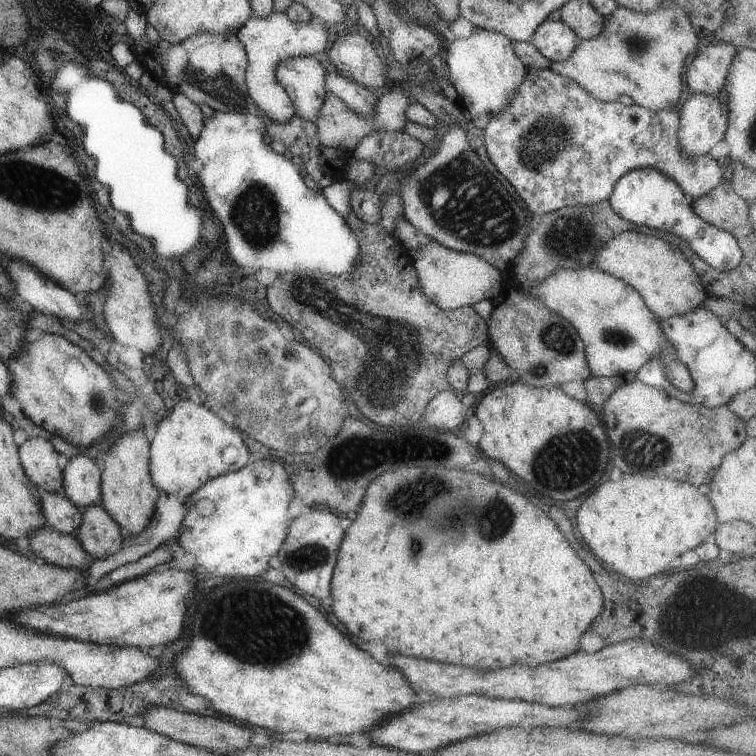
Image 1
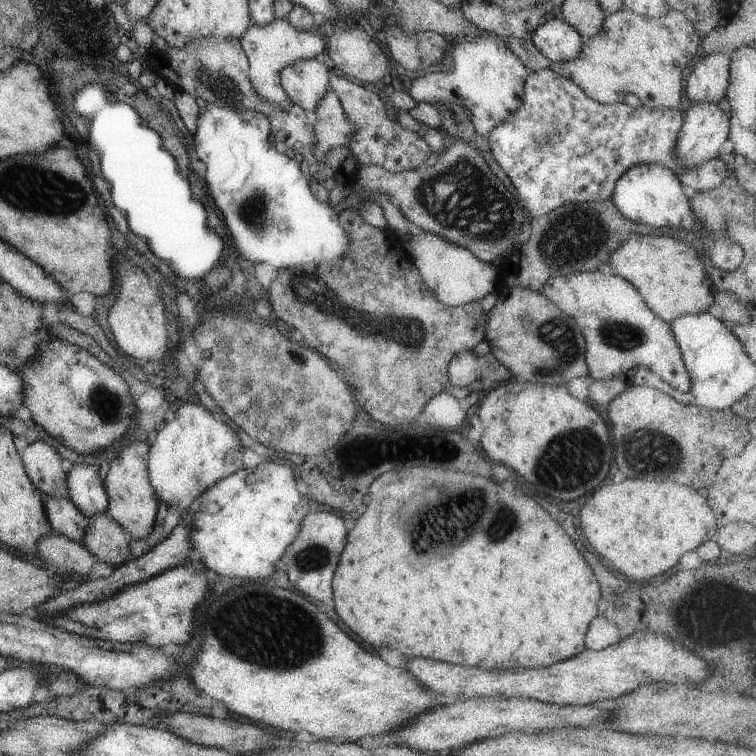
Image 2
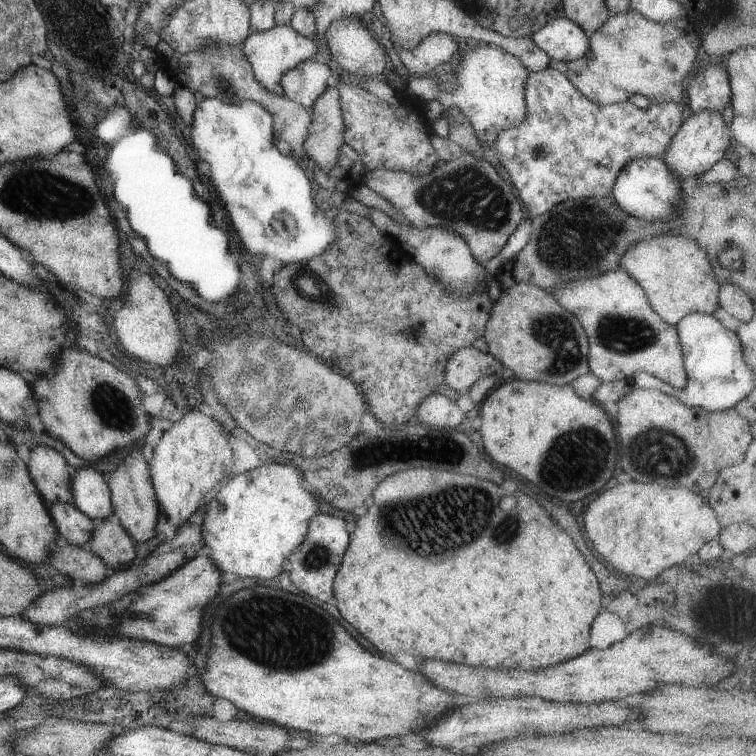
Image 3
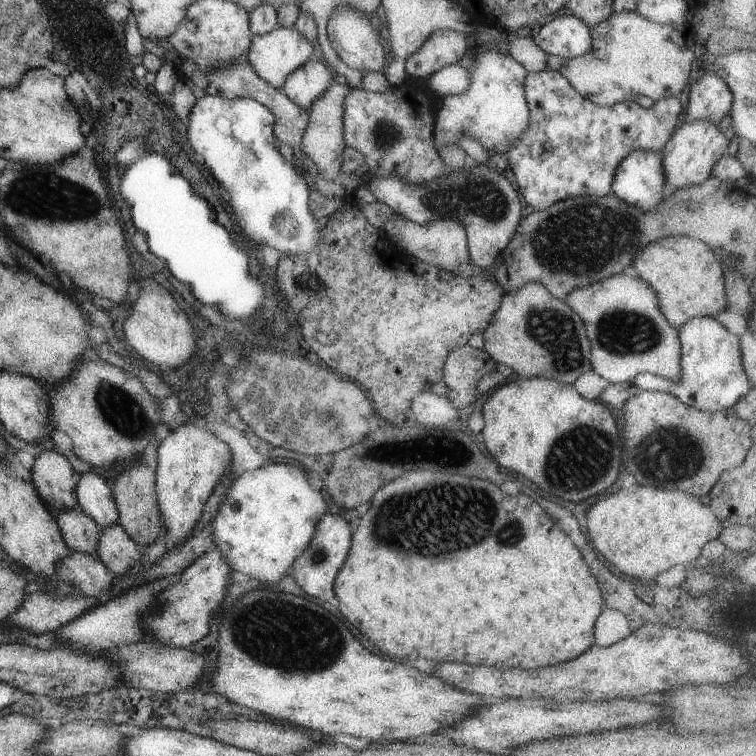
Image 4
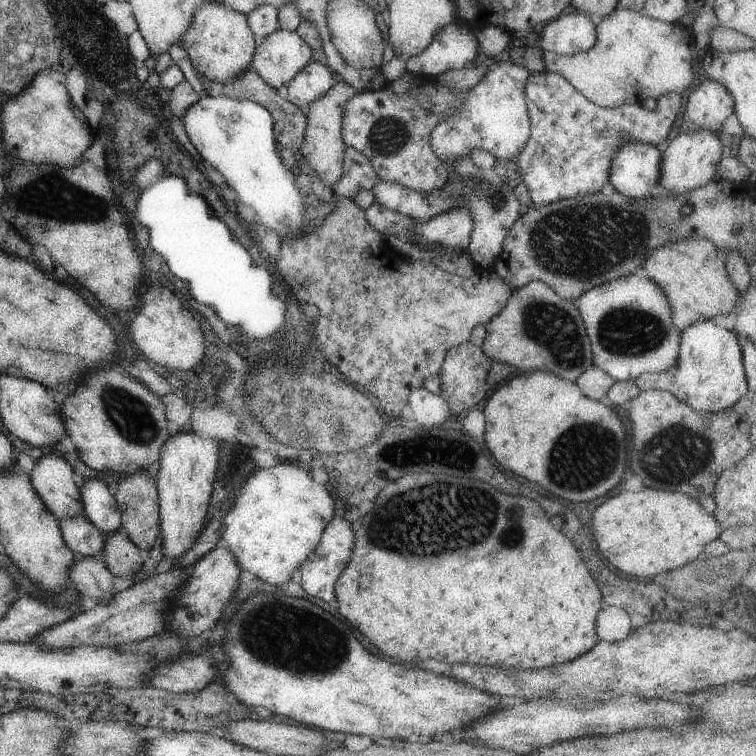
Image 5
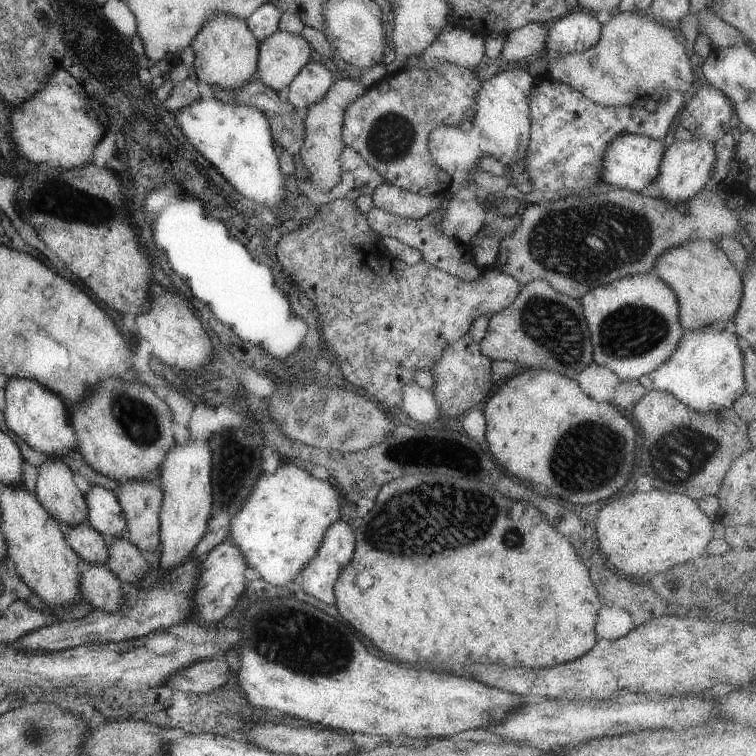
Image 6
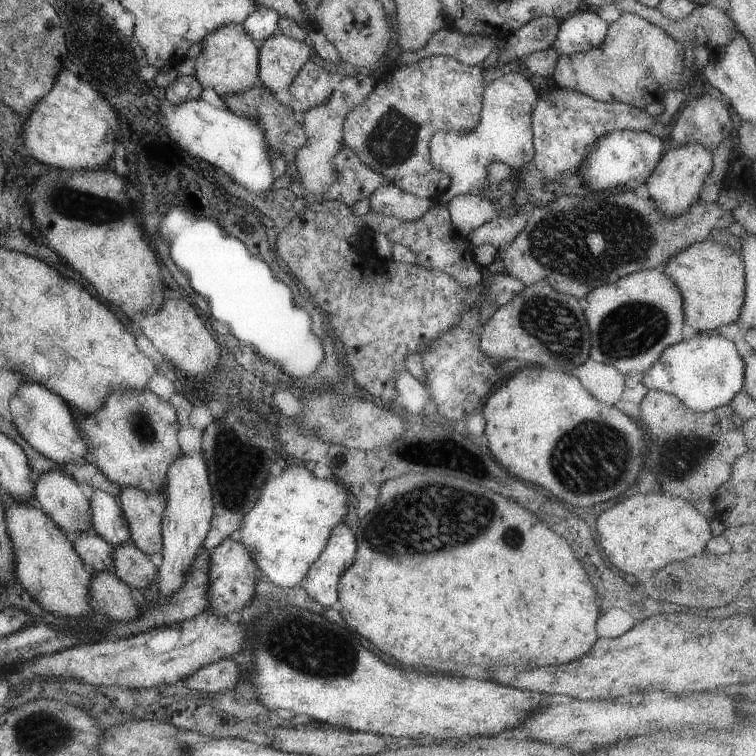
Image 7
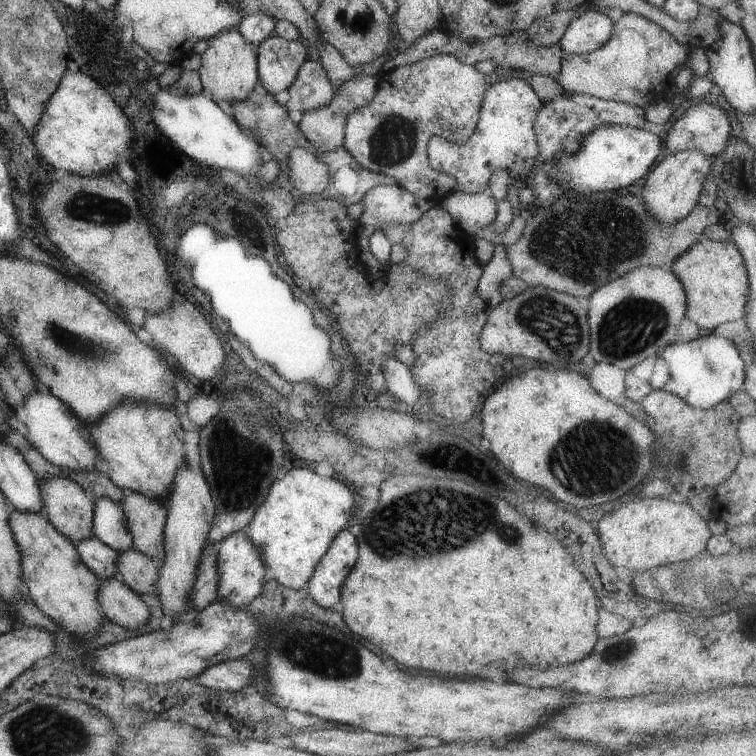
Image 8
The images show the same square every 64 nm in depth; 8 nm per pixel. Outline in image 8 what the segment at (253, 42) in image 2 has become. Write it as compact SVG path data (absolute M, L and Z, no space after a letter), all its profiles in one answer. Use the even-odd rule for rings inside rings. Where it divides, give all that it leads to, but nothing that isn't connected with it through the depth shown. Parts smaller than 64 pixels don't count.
M267 36L256 48L256 70L261 86L271 95L289 89L299 66L307 59L304 41Z

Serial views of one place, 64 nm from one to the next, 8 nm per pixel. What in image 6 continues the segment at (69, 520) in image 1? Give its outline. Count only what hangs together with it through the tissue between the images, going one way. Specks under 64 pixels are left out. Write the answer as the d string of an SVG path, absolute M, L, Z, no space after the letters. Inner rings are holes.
M87 522L62 528L67 546L73 550L78 559L88 564L107 562L107 546L111 537L100 534Z

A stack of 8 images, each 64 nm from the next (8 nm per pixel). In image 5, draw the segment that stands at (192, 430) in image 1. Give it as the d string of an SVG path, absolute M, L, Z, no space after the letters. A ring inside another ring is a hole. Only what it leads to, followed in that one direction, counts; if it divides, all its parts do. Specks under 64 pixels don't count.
M178 430L160 447L155 484L160 519L159 541L163 544L163 557L173 559L181 556L185 550L189 550L201 530L212 498L219 448L219 441L200 438L189 430Z

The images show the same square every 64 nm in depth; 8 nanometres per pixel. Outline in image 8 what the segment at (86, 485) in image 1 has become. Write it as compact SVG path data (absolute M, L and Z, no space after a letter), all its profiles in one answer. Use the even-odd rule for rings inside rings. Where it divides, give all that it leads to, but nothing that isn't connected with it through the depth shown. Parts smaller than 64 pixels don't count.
M107 497L95 498L92 521L92 534L103 544L106 544L109 548L116 550L118 553L132 548L132 536L130 535L120 503L114 503Z

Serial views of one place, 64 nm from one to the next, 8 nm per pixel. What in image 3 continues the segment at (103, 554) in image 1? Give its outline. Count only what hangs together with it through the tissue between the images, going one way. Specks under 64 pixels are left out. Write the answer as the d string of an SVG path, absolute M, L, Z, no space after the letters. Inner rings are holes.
M108 518L97 522L86 548L115 571L134 563L134 544L117 520Z

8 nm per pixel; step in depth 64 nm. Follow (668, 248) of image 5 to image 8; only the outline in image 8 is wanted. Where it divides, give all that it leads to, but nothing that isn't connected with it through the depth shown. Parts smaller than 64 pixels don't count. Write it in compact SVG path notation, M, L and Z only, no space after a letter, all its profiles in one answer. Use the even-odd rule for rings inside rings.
M703 240L690 245L669 269L681 283L686 296L685 316L699 328L713 330L719 324L744 318L748 301L745 263L733 241Z

